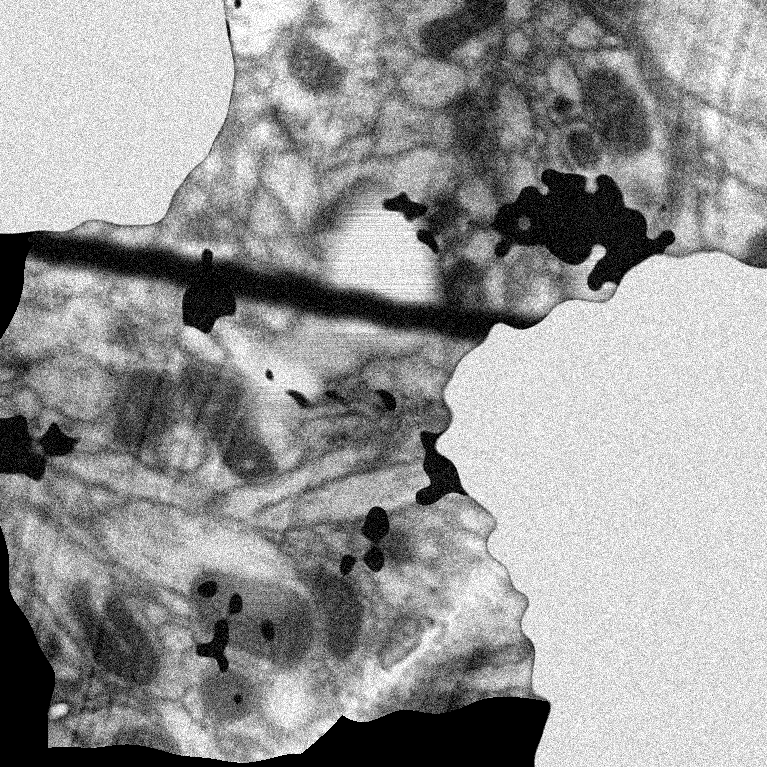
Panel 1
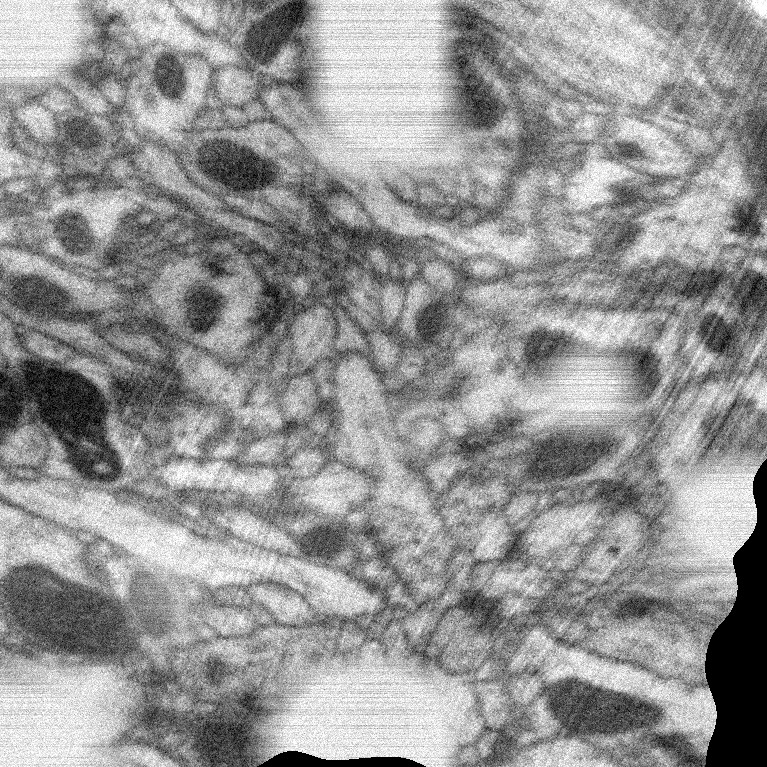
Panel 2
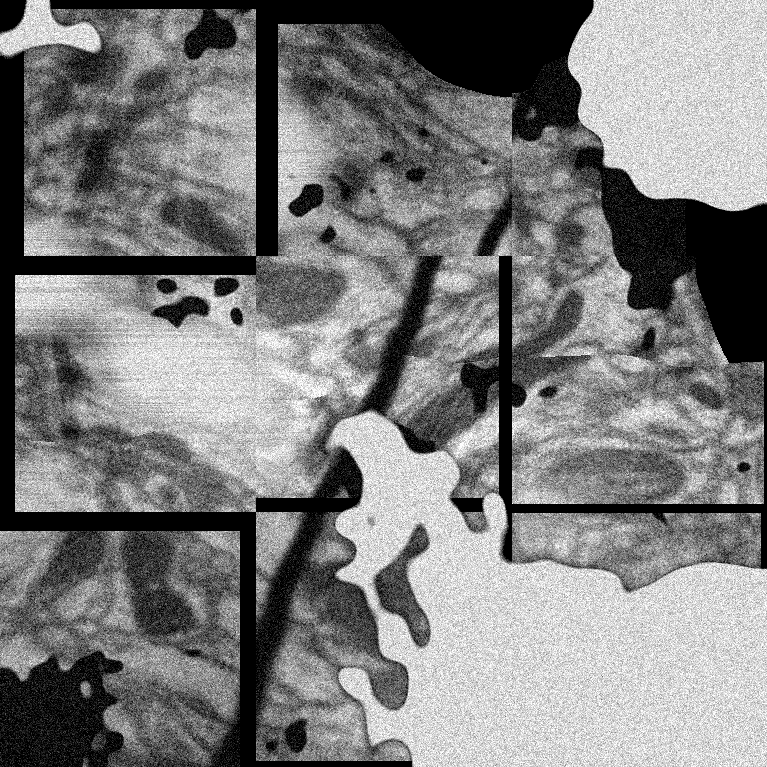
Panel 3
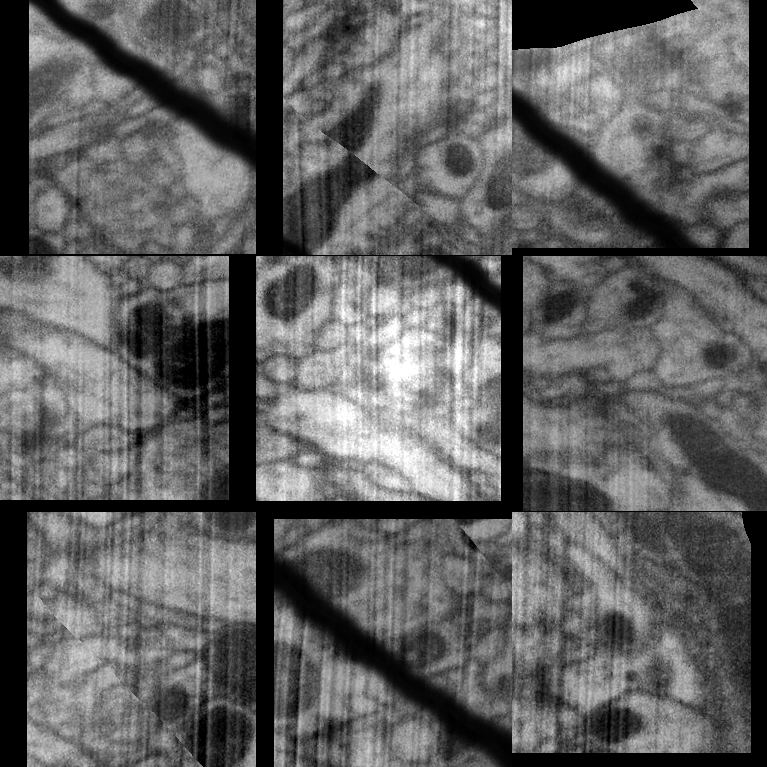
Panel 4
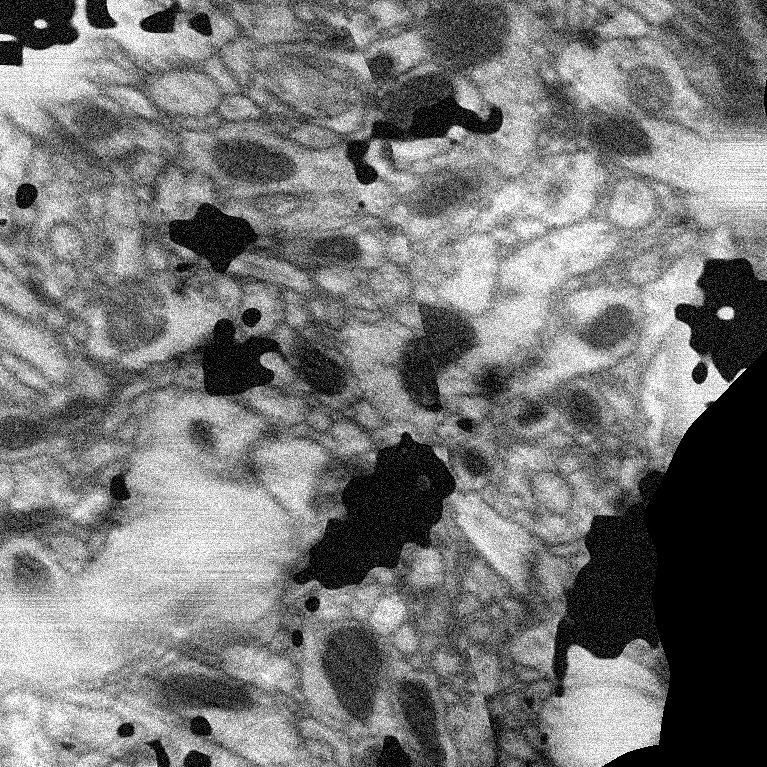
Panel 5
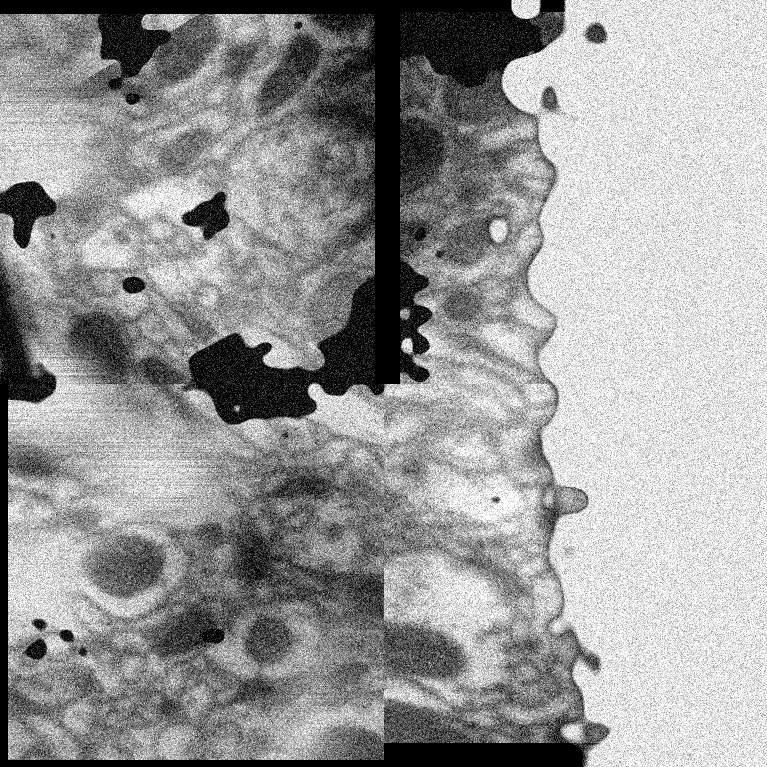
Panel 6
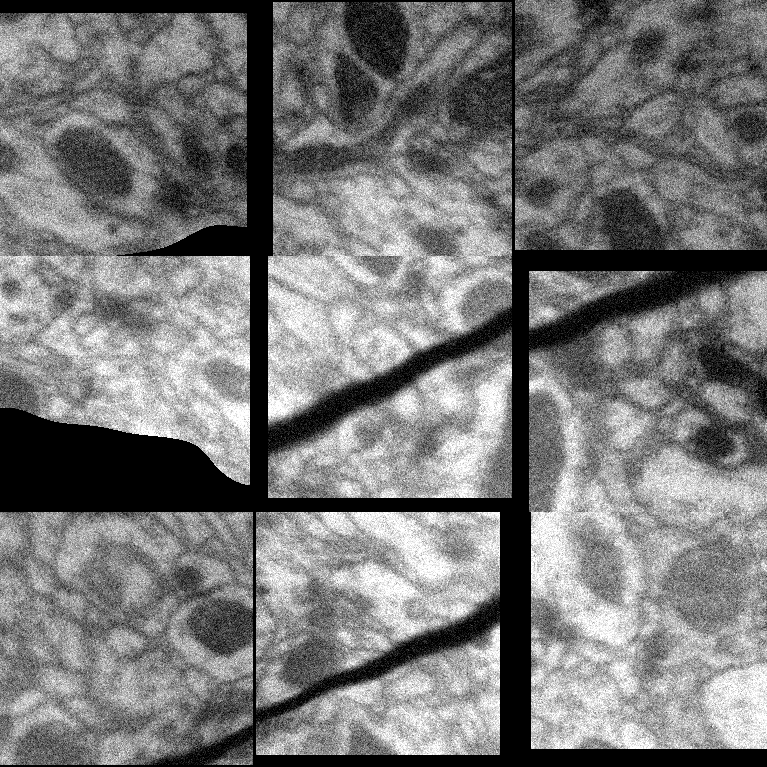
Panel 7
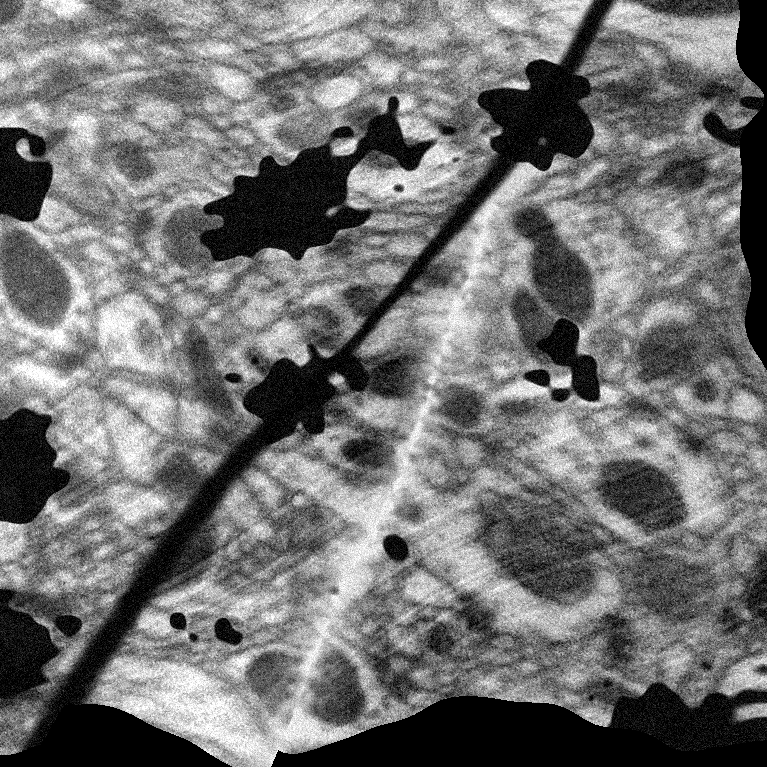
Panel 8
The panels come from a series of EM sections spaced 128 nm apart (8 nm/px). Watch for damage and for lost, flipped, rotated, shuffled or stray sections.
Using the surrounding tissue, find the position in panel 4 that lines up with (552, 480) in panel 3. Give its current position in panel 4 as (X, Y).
(128, 33)

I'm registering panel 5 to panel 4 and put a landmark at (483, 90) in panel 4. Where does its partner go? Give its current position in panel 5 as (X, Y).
(665, 257)

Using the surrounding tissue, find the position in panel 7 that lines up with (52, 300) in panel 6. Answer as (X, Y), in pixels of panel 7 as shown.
(150, 111)

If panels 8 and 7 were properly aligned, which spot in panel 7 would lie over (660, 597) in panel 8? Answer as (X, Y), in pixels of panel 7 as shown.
(687, 600)

